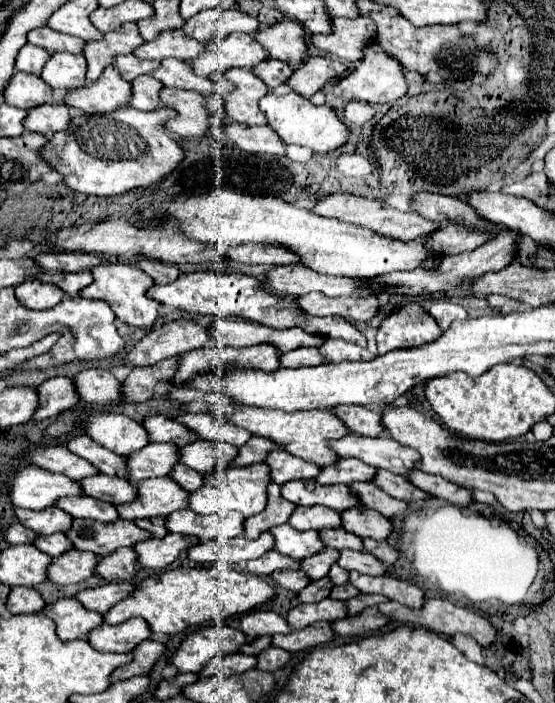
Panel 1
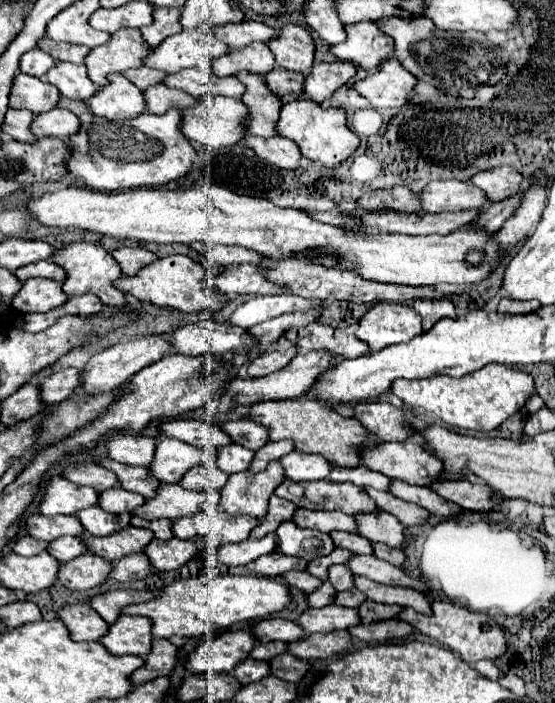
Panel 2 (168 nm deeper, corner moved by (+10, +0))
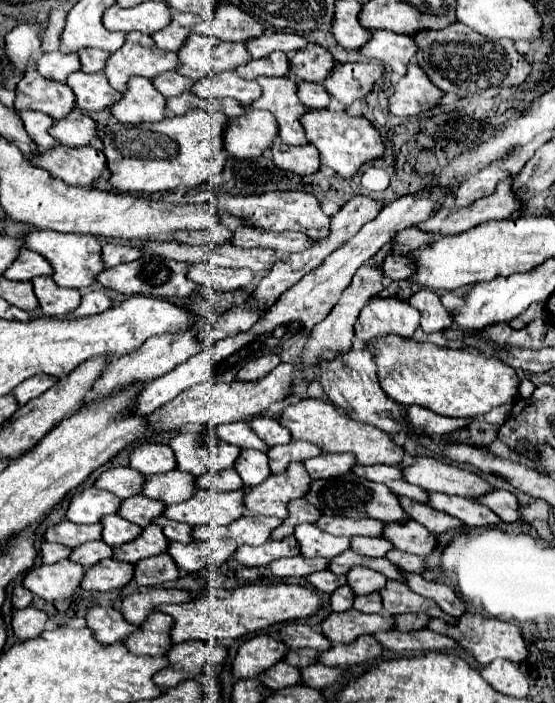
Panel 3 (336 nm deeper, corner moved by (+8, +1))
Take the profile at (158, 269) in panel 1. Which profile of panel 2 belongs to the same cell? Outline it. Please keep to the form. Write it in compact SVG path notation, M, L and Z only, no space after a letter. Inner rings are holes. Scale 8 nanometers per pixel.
M118 248L112 252L112 256L118 260L118 264L122 266L122 272L126 276L138 274L138 270L142 270L142 266L148 266L150 262L158 260L158 256L154 252L148 252L144 248Z

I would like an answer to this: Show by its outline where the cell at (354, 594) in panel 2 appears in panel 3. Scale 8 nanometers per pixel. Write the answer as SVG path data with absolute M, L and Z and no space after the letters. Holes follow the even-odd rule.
M380 593L358 595L354 599L354 609L362 611L362 613L382 613L382 597L380 597Z

